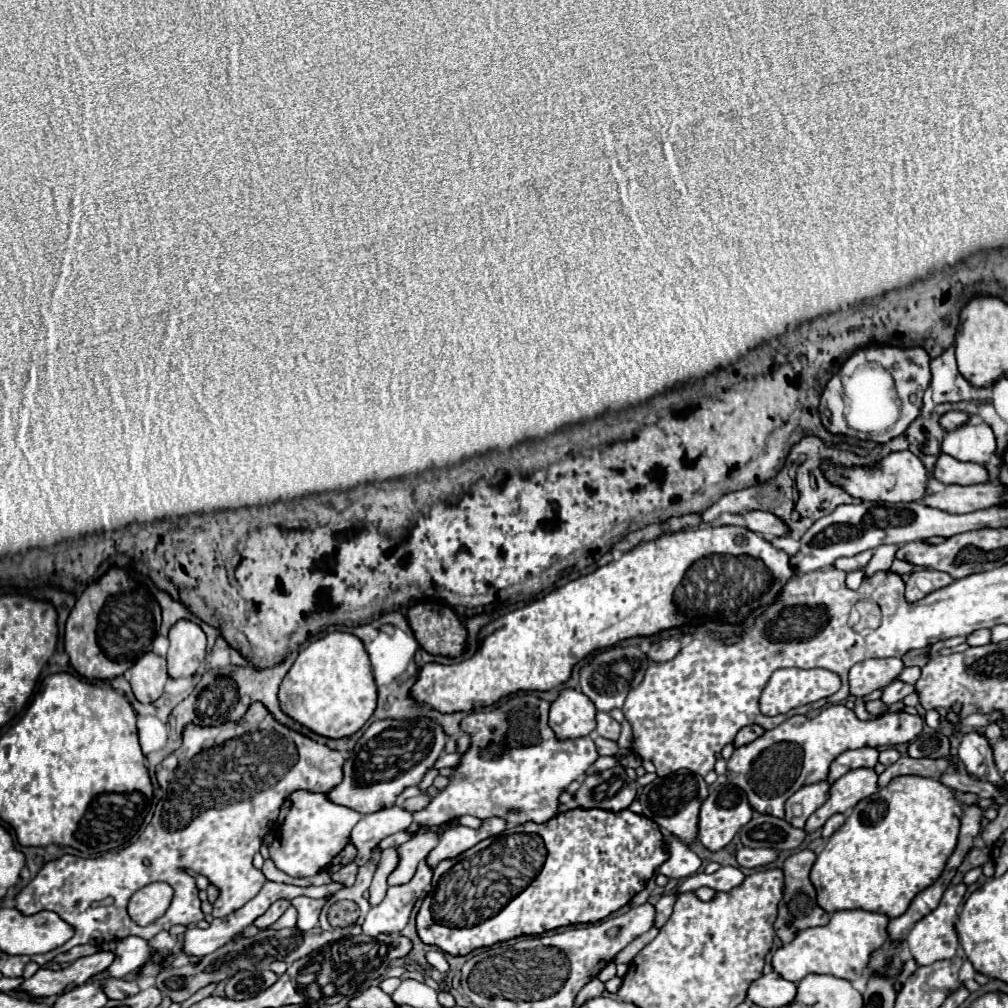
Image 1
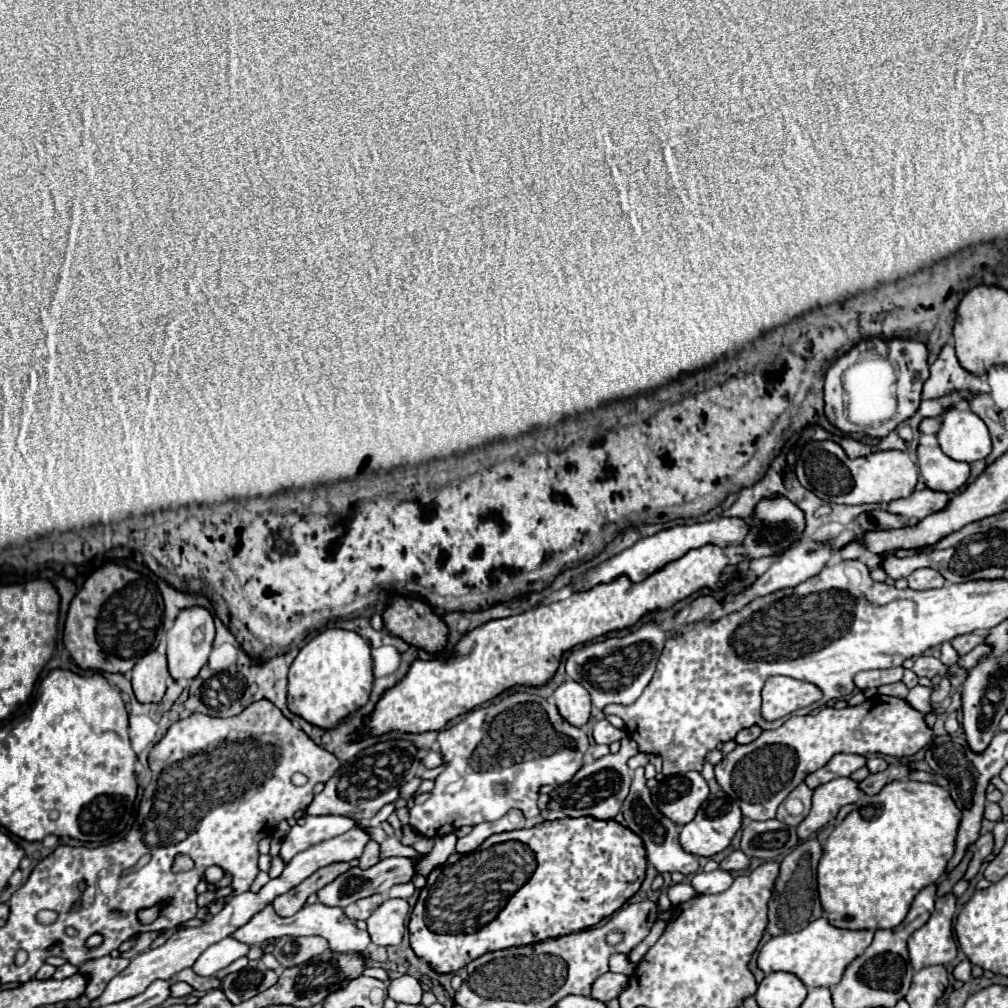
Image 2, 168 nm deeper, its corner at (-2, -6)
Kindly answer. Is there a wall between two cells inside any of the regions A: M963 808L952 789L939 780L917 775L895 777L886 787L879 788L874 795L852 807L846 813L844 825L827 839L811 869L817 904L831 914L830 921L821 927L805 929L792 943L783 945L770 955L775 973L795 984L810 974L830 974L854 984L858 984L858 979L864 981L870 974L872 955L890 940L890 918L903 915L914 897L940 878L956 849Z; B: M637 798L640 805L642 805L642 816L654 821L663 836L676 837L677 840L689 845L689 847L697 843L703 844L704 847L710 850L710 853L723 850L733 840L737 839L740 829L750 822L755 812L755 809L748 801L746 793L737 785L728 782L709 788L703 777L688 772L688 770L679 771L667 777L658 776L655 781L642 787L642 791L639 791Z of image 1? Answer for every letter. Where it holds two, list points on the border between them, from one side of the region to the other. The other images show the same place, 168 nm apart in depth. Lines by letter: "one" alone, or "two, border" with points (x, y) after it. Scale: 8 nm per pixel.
A: two, border (831, 914), (836, 910), (862, 908), (864, 910), (883, 912), (889, 918)
B: two, border (709, 788), (707, 796), (699, 809), (697, 822), (697, 840), (699, 842)

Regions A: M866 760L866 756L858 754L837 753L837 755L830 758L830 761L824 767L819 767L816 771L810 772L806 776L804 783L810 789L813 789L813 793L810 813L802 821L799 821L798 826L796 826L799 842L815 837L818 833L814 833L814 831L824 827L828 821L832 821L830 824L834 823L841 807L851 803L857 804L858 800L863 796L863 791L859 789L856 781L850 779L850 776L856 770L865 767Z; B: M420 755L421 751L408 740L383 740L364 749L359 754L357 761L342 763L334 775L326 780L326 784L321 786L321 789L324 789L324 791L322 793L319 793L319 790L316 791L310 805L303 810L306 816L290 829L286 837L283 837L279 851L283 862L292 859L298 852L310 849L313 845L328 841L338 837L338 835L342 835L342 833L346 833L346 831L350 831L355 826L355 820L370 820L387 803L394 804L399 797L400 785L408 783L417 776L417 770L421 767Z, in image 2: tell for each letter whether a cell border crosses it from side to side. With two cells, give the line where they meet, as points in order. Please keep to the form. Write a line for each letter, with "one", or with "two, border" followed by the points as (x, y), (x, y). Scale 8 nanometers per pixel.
A: two, border (849, 777), (838, 776), (831, 778), (826, 782), (818, 784), (813, 789)
B: two, border (306, 815), (341, 814), (349, 816), (354, 820)

